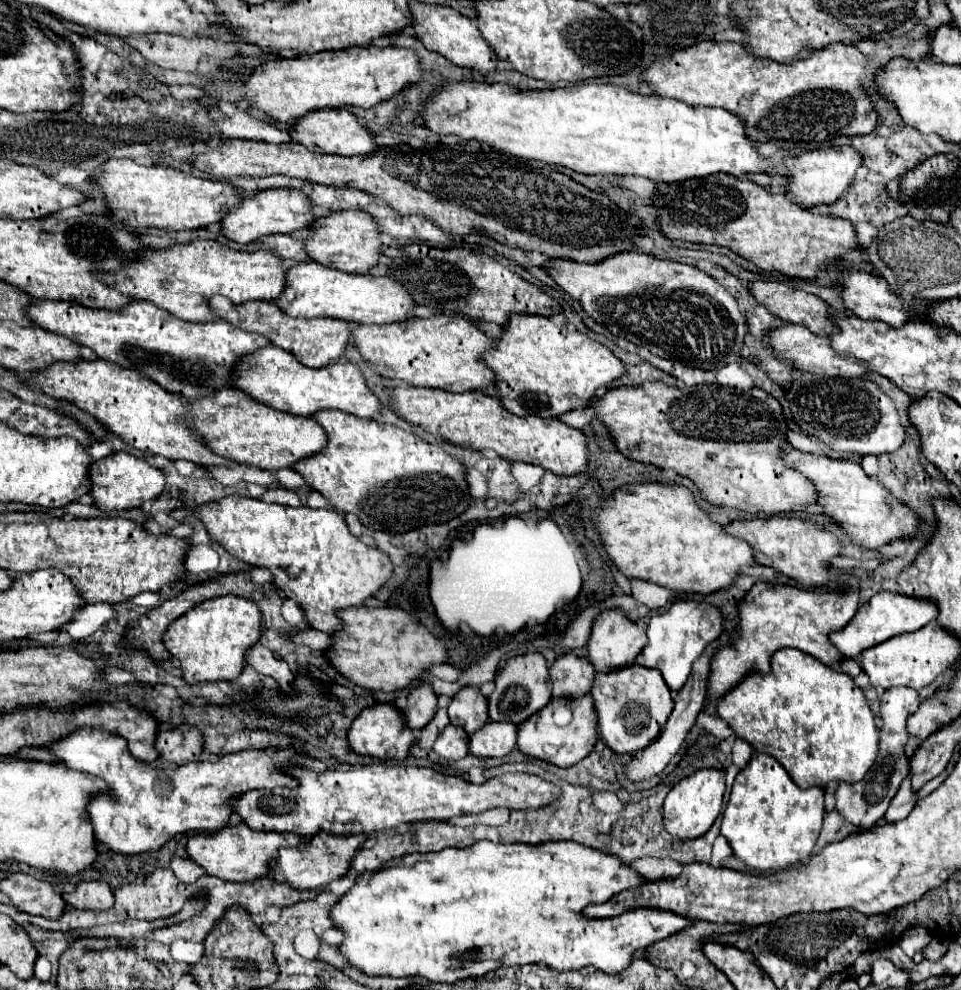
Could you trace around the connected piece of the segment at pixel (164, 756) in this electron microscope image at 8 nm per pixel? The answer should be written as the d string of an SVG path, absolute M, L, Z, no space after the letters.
M178 725L168 731L158 731L156 751L162 761L184 765L196 761L202 753L202 733L192 725Z

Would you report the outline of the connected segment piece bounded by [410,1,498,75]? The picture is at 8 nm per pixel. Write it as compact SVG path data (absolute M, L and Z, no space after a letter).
M412 1L410 11L414 15L414 25L412 27L416 29L416 35L420 37L420 41L424 43L426 49L438 51L448 61L452 61L454 65L478 71L482 75L488 75L488 73L496 71L498 57L496 57L494 49L488 45L488 41L482 37L480 29L472 23L472 19L454 11L452 7L428 5L428 3L422 3L422 1Z

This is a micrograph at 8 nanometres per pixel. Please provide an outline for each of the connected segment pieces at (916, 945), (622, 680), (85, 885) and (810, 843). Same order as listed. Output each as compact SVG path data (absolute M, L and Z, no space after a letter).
M914 925L914 927L908 927L908 929L902 933L898 945L904 949L906 955L912 957L916 951L924 949L924 947L930 943L930 939L932 939L932 935L930 935L930 931L928 931L926 927Z
M640 663L612 671L608 675L596 673L590 695L594 699L598 717L598 735L606 747L620 755L634 755L648 747L660 735L668 715L674 709L672 695L660 671L650 671Z
M80 881L72 893L64 893L62 897L76 909L102 911L114 905L114 895L106 881Z
M754 753L738 773L728 807L722 817L722 835L728 839L734 857L756 871L782 869L812 855L824 817L824 793L820 787L800 789L786 769L766 753Z

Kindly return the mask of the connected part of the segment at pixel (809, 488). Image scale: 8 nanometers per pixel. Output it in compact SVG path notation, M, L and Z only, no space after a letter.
M654 381L638 387L608 389L608 393L598 399L596 415L608 425L618 449L624 455L662 469L674 469L676 473L692 479L702 495L714 505L734 507L748 513L786 515L796 507L806 507L818 501L814 483L808 481L800 471L786 467L782 459L784 445L788 445L788 423L782 419L782 407L778 399L766 391L748 393L722 385L678 389L662 381Z

